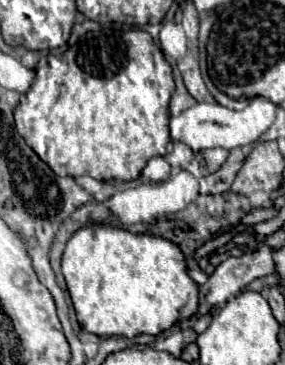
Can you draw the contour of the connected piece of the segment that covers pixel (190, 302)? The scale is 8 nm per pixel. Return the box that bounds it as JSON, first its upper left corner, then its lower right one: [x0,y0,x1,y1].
[62,223,198,339]

